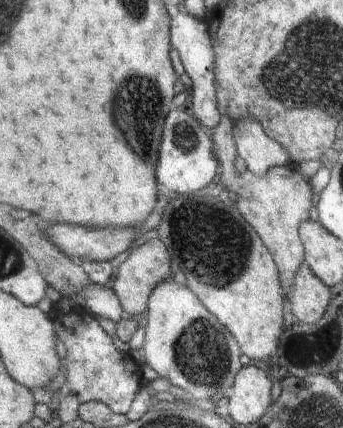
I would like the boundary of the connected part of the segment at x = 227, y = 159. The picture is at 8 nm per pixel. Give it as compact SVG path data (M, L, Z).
M221 115L221 121L212 129L211 137L214 137L222 165L218 182L237 193L238 199L234 204L239 211L243 211L242 216L247 217L247 221L251 221L259 233L263 233L263 241L267 241L266 248L271 249L271 253L275 253L275 261L279 261L278 276L283 277L282 290L284 296L289 297L297 269L305 262L306 252L300 230L303 222L309 219L309 209L313 207L313 189L297 170L289 166L275 166L261 177L253 175L249 170L236 172L233 164L237 155L233 125L226 115Z

